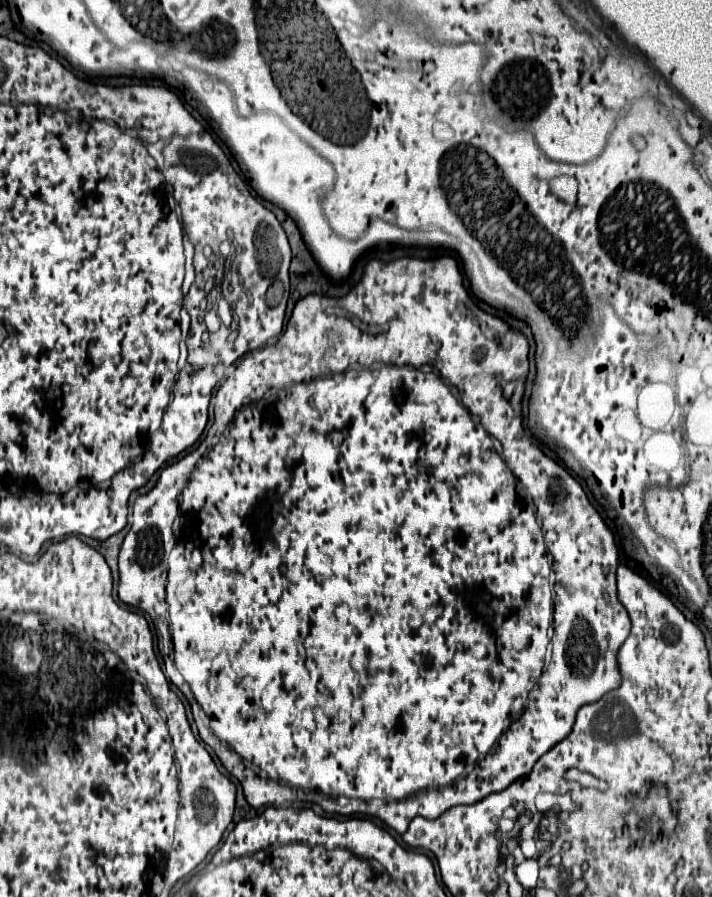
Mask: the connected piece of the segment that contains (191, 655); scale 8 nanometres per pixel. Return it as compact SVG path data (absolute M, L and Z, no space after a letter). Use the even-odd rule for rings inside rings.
M403 257L403 259L395 259L395 261L391 261L391 263L381 263L381 261L379 261L379 259L373 259L373 261L369 261L369 263L367 263L367 267L365 267L365 273L363 273L363 279L361 279L361 281L359 281L359 285L355 285L355 287L353 287L353 289L351 289L351 291L349 291L349 295L347 295L347 297L341 297L341 299L339 299L339 301L337 301L337 299L331 299L331 297L321 297L321 295L307 295L307 297L303 297L303 299L301 299L301 301L297 301L297 305L295 305L295 309L293 309L293 315L291 315L291 319L289 319L289 323L287 323L287 329L285 329L285 333L283 333L283 337L281 337L281 339L279 339L279 341L277 341L277 343L275 343L275 345L269 345L269 347L265 347L265 349L259 349L259 351L253 351L253 353L249 353L249 355L247 355L247 357L245 357L245 359L243 359L243 361L241 361L241 363L239 363L239 365L237 365L237 369L235 369L235 371L233 371L233 375L231 375L231 377L229 377L229 379L227 379L227 381L225 381L225 383L222 383L222 384L221 384L221 385L220 385L220 387L219 387L219 388L218 388L218 390L217 390L217 401L215 401L215 423L214 423L214 424L213 424L213 427L212 427L212 429L210 429L210 431L209 431L209 432L210 432L210 433L209 433L209 437L207 437L207 439L205 439L205 441L203 441L203 443L201 443L201 445L199 445L199 447L197 447L197 451L191 451L191 453L187 453L187 455L185 455L185 457L183 457L183 459L179 459L179 461L177 461L177 463L173 463L173 465L169 465L169 467L165 467L165 469L163 469L163 471L161 471L161 477L159 477L159 481L157 481L157 485L155 485L155 487L153 487L153 489L151 489L151 491L149 491L149 493L147 493L147 495L139 495L139 497L137 497L137 499L135 499L135 505L133 505L133 523L131 523L131 529L129 529L129 533L127 533L127 535L125 535L125 539L123 539L123 545L121 545L121 551L119 551L119 587L117 587L117 595L119 595L119 599L121 599L121 601L123 601L123 603L127 603L127 605L131 605L131 607L137 607L137 609L141 609L141 611L145 611L145 613L147 613L147 615L149 615L149 617L151 617L151 619L153 619L153 621L161 621L161 619L163 619L163 617L165 617L165 615L167 615L167 605L168 605L168 606L169 606L169 609L168 609L168 614L169 614L169 631L171 631L171 641L173 641L173 659L171 659L171 657L165 657L165 659L163 659L163 661L165 661L165 676L166 676L166 678L167 678L167 680L168 680L168 681L169 681L169 682L170 682L170 683L171 683L171 684L174 684L174 685L177 685L177 687L179 687L179 689L181 689L181 691L183 691L183 693L187 693L187 695L185 695L185 697L186 697L186 698L187 698L187 700L188 700L188 701L189 701L189 703L191 703L191 710L192 710L192 714L193 714L193 717L195 717L195 723L197 723L197 727L199 727L199 735L201 735L201 739L203 739L203 741L205 741L205 743L207 743L207 745L209 745L209 747L211 747L211 749L213 749L213 751L215 751L215 753L217 753L217 757L219 757L219 759L221 759L221 763L223 763L223 765L225 765L225 767L227 767L227 771L229 771L229 773L231 773L231 775L235 775L235 777L237 777L237 779L239 779L239 783L241 783L241 787L243 787L243 793L245 793L245 799L247 799L247 803L249 803L249 805L251 805L251 807L255 807L255 809L259 809L259 807L263 807L263 805L275 805L275 807L285 807L285 805L287 805L287 807L289 807L289 805L295 805L295 803L317 803L317 805L321 805L321 807L323 807L323 811L327 811L327 813L339 813L339 815L357 815L357 813L359 813L359 815L371 815L371 817L379 817L379 819L381 819L381 821L383 821L383 823L385 823L385 825L389 825L389 827L391 827L391 829L395 829L395 831L397 831L397 833L405 833L405 831L407 831L407 825L409 825L409 821L411 821L411 819L413 819L413 817L417 817L417 815L421 815L421 817L425 817L425 819L437 819L437 817L439 817L439 815L441 815L441 813L445 813L445 811L447 811L447 809L451 809L451 807L455 807L455 805L471 805L471 803L477 803L477 801L481 801L481 799L485 799L485 797L487 797L487 795L491 795L491 793L497 793L497 791L503 791L503 789L507 789L507 787L509 787L509 785L511 785L511 783L513 783L513 781L517 781L517 779L519 779L519 777L523 777L523 775L527 775L527 773L529 773L529 771L531 771L531 769L533 769L533 765L535 765L535 763L537 763L537 759L539 759L539 757L541 757L541 755L543 755L543 753L547 753L547 751L549 751L549 749L551 749L551 747L553 747L553 746L554 746L554 745L557 745L557 743L559 743L559 741L561 741L561 739L565 739L565 737L567 737L567 735L569 735L569 733L571 733L571 729L573 729L573 723L575 723L575 715L577 715L577 711L579 711L579 709L581 709L581 707L583 707L583 705L589 705L589 703L595 703L595 701L599 701L599 699L601 699L601 697L603 697L603 695L605 695L605 693L609 693L609 691L613 691L613 689L617 689L617 687L619 687L619 685L621 685L621 671L619 671L619 667L617 667L617 651L619 651L619 647L621 647L621 645L623 645L623 641L625 641L625 639L627 639L627 637L629 637L629 631L631 631L631 619L629 619L629 615L627 615L627 611L625 611L625 607L623 607L623 605L621 605L621 603L619 603L619 599L617 599L617 588L616 588L616 571L617 571L617 568L618 568L618 566L619 566L619 564L620 564L620 562L619 562L619 548L618 548L618 547L617 547L617 545L616 545L616 541L615 541L615 536L614 536L614 534L613 534L613 533L611 533L611 531L609 531L609 527L607 527L607 525L605 525L605 523L603 523L603 519L601 519L601 515L599 515L599 513L597 513L597 511L595 511L595 507L593 507L593 505L591 505L591 503L589 503L589 499L587 499L587 495L585 495L585 491L583 491L583 489L581 489L581 485L579 485L579 483L577 483L577 481L575 481L575 479L573 479L573 477L571 477L571 475L569 475L569 473L567 473L567 471L565 471L565 469L563 469L563 467L561 467L561 465L557 465L557 463L555 463L555 461L553 461L553 459L549 459L549 457L547 457L547 455L543 455L543 451L541 451L541 449L537 449L537 447L535 447L535 445L533 445L533 443L531 443L531 441L529 441L529 437L527 437L527 433L525 433L525 431L523 431L523 427L521 427L521 397L523 397L523 387L525 387L525 379L527 379L527 369L529 369L529 361L527 361L527 353L529 353L529 343L527 343L527 339L525 339L525 335L521 335L521 333L519 333L519 331L513 331L513 329L509 329L509 325L507 325L507 323L505 323L505 321L501 321L501 319L497 319L497 317L493 317L493 315L487 315L487 313L485 313L485 311L483 311L483 310L482 310L482 309L481 309L481 308L479 308L479 307L478 307L478 305L477 305L477 304L476 304L476 302L475 302L475 301L474 301L474 300L473 300L473 299L472 299L472 297L471 297L471 296L470 296L470 294L469 294L469 292L468 292L468 291L465 291L465 287L463 287L463 281L461 281L461 273L459 273L459 269L457 269L457 261L455 261L455 259L453 259L453 257L439 257L439 259L433 259L433 261L425 261L425 259L413 259L413 257ZM469 407L481 407L481 413L479 413L479 419L481 419L481 421L479 421L479 423L475 423L475 421L473 421L473 417L471 417L471 415L473 415L473 411L469 411ZM491 435L493 435L493 437L495 437L495 439L499 439L499 441L501 441L501 445L503 445L503 457L505 457L505 461L503 461L503 459L501 459L501 455L499 455L499 453L497 453L497 451L495 451L495 445L493 445L493 439L491 439ZM519 481L521 481L521 483L523 483L523 485L525 485L525 487L527 487L527 491L529 491L529 493L531 493L531 497L533 497L533 503L535 503L535 507L533 507L533 503L531 503L531 499L529 499L529 495L527 495L527 493L525 493L525 489L523 489L523 487L521 487L521 483L519 483ZM507 533L509 533L509 535L511 535L511 533L513 533L513 535L517 535L517 537L521 537L521 539L525 539L525 543L517 543L517 545L515 545L515 543L511 543L511 541L507 541ZM545 549L547 549L547 551L549 551L549 553L551 553L551 555L553 555L553 573L555 573L555 583L553 583L553 589L551 589L551 583L549 583L549 573L551 573L551 569L549 569L549 563L547 563L547 551L545 551ZM167 567L169 567L169 577L167 577L167 603L165 603L165 571L167 571ZM545 599L549 599L549 603L553 603L553 622L550 622L550 627L553 627L553 639L551 639L551 643L553 643L553 653L551 653L551 663L549 663L549 665L547 665L547 669L545 669L545 675L541 675L541 671L543 671L543 659L545 659ZM237 755L239 755L239 757L241 757L241 759L245 759L245 761L247 761L247 763L251 763L251 765L255 765L255 767L245 767L245 763L241 763L241 759L237 759Z

